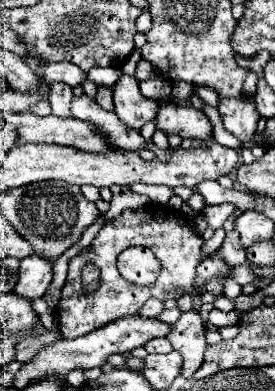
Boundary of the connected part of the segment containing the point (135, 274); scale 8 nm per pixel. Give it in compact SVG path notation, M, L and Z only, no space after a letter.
M133 246L123 251L117 260L117 269L125 280L132 284L153 284L159 276L159 260L149 252L149 248Z

